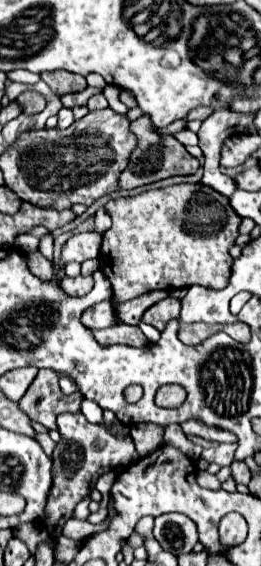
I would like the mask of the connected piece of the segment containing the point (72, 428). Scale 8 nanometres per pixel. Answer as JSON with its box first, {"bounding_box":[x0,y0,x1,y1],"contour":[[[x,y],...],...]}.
{"bounding_box":[46,410,138,534],"contour":[[[109,410],[103,411],[104,422],[102,424],[90,424],[84,414],[60,414],[58,416],[58,430],[62,434],[62,444],[56,444],[54,448],[54,466],[52,476],[54,484],[48,496],[46,506],[46,528],[52,534],[60,534],[64,522],[72,516],[74,506],[92,490],[92,482],[98,474],[110,472],[118,468],[118,464],[128,466],[134,460],[138,460],[138,452],[134,448],[134,442],[128,434],[116,436],[110,432],[110,424],[116,422],[116,416]]]}

